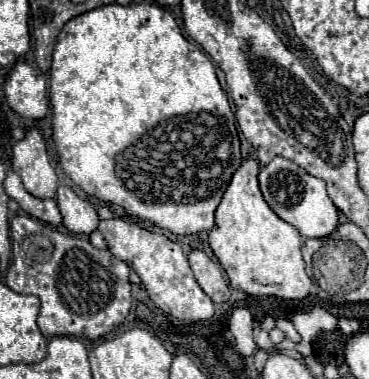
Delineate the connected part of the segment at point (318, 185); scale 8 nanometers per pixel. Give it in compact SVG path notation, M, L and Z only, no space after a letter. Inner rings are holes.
M275 157L269 165L265 165L259 173L259 187L261 187L261 193L267 201L267 205L287 223L291 223L293 227L299 229L299 233L303 237L329 237L337 225L339 225L339 211L337 207L333 205L333 201L329 199L327 195L327 189L325 189L325 181L317 179L299 169L297 165L293 165L291 161L283 159L283 157ZM299 181L304 184L304 193L295 193L295 195L289 195L287 187L297 183Z

